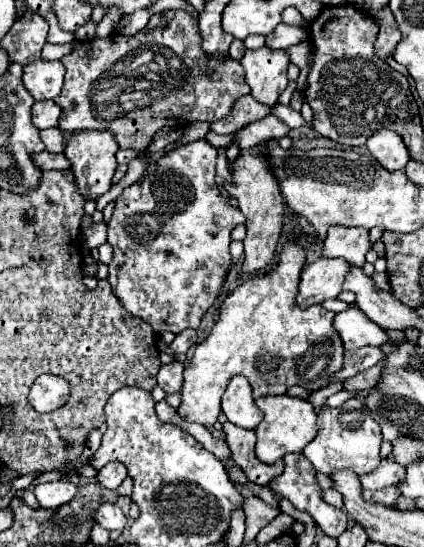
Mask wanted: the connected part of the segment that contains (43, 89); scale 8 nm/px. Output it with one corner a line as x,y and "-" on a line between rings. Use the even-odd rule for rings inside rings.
38,59
24,67
24,87
30,89
36,101
56,99
60,95
64,83
64,65
62,61
44,61

